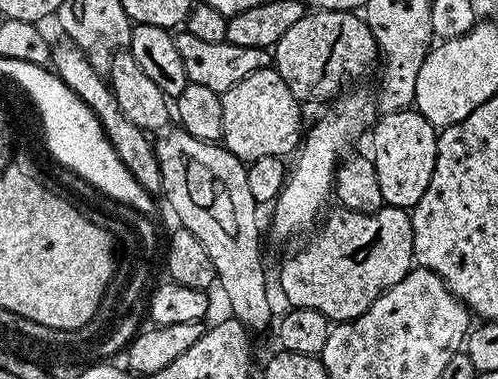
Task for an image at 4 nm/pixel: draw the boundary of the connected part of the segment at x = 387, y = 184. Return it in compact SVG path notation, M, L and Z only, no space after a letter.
M411 107L381 116L375 122L371 133L370 156L376 168L378 187L382 191L384 204L410 211L416 206L418 199L422 199L426 187L430 187L430 175L434 175L436 162L438 130Z

